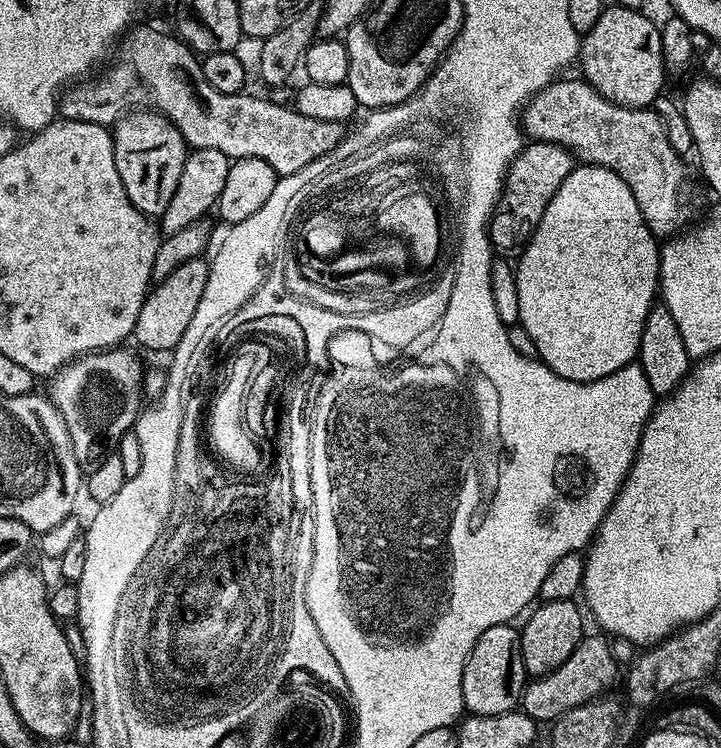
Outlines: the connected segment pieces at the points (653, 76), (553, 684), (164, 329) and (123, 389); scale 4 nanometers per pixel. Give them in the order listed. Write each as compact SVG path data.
M619 6L605 7L603 14L594 22L594 30L583 33L580 42L580 55L578 65L582 71L583 79L592 85L598 94L602 94L610 102L621 104L627 108L647 108L652 106L655 99L665 91L664 59L662 58L662 38L657 21L643 16L643 11L635 8L622 8Z
M585 635L574 654L570 654L570 658L566 658L566 662L558 666L558 670L529 679L525 683L519 707L529 718L537 722L555 722L562 714L603 697L600 695L616 680L616 660L612 657L611 646L603 640L603 635L600 636Z
M201 258L182 262L174 274L159 281L142 302L142 310L138 310L138 322L132 331L134 340L152 352L168 354L179 348L182 334L186 334L186 326L190 326L190 318L194 318L194 309L202 298L202 290L206 290L207 277L208 260Z
M117 346L85 352L51 377L51 402L62 422L66 422L74 454L81 462L99 461L109 450L115 449L112 447L116 443L119 445L124 435L133 431L136 418L142 411L140 395L144 392L144 368L139 358L126 349Z

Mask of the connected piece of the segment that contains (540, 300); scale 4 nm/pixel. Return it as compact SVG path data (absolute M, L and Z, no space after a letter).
M584 166L573 167L571 174L564 179L564 187L554 194L554 198L550 198L550 206L546 206L546 214L542 214L538 226L528 239L528 245L524 247L523 252L519 253L514 264L518 290L519 324L530 334L531 341L537 346L536 356L544 361L547 368L554 370L554 374L562 378L585 384L591 380L606 378L614 374L614 370L624 368L630 363L630 358L639 353L646 314L651 310L658 296L660 249L661 245L657 237L652 235L642 214L638 212L638 202L634 202L634 198L630 196L630 186L626 186L626 182L622 182L622 178L614 174L614 170L589 170Z

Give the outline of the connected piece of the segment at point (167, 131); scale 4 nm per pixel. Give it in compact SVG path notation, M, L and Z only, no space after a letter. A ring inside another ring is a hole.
M132 110L117 119L112 145L118 178L122 178L122 186L126 186L130 202L134 202L134 206L147 216L158 218L166 206L170 206L174 190L178 190L178 178L182 178L182 166L189 154L182 134L167 116L155 110Z

